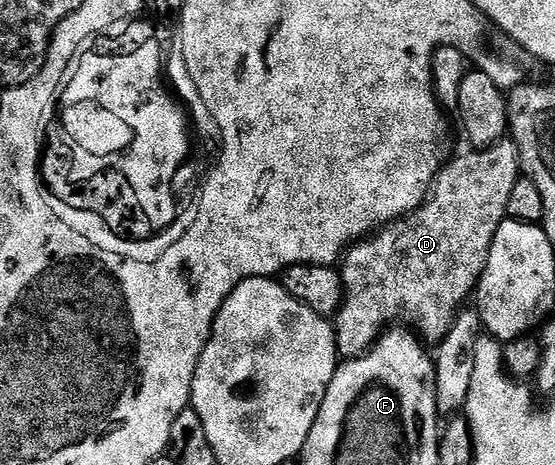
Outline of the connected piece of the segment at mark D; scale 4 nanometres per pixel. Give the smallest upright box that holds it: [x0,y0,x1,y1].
[333,139,521,359]

